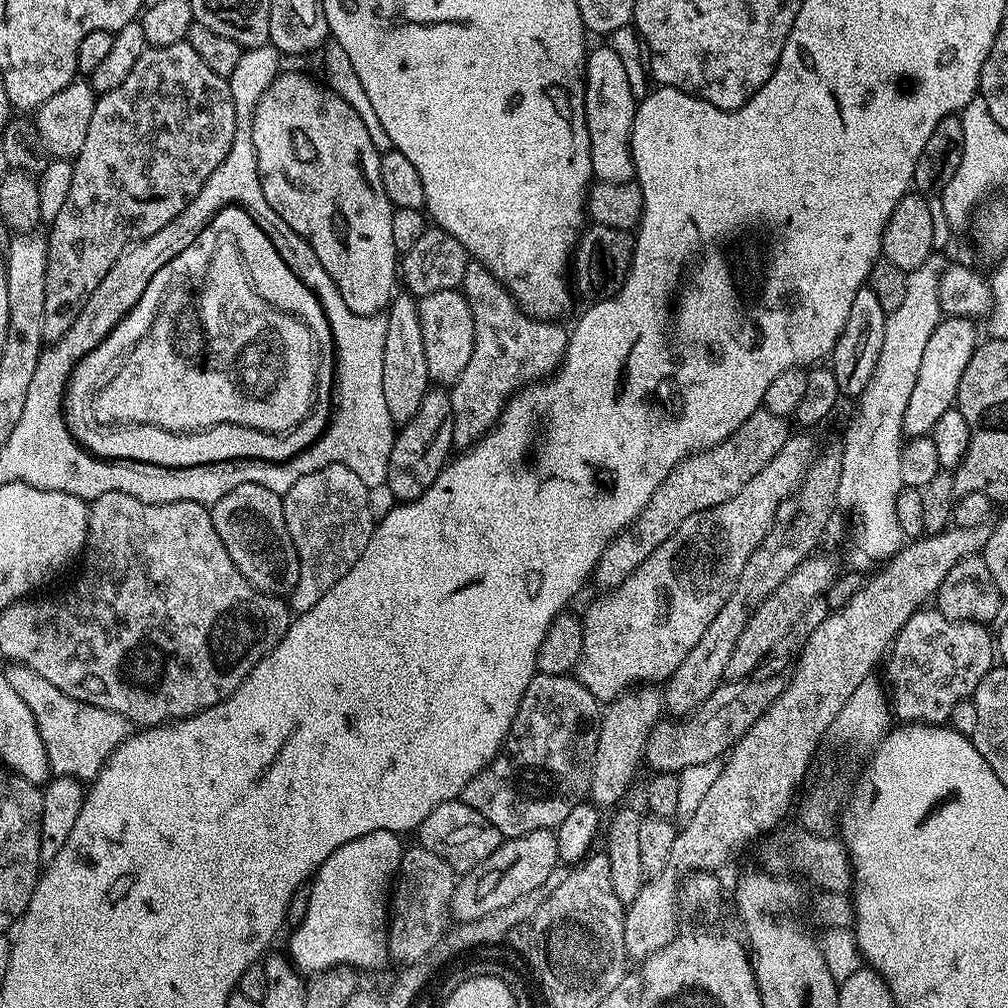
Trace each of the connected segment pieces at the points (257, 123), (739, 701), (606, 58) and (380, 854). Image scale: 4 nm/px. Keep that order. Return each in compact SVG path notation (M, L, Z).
M300 72L283 73L262 94L252 123L262 194L278 218L318 254L318 262L330 274L342 302L359 316L378 316L391 304L392 287L398 284L398 253L390 231L392 203L382 190L378 151L362 118L349 102L319 82Z
M781 654L767 656L750 674L725 679L714 694L702 702L687 718L677 719L676 724L655 724L644 748L660 752L662 772L679 774L686 766L702 766L702 762L720 760L762 718L762 714L782 694L790 679L790 660Z
M609 46L587 53L584 61L584 113L590 134L590 162L599 182L626 182L633 179L632 127L638 101L630 92L629 79L621 58Z
M385 828L354 842L346 842L326 862L322 862L311 881L309 908L300 924L291 929L292 937L288 940L287 955L297 969L304 974L325 972L331 968L347 966L357 970L376 968L379 964L389 963L388 922L390 919L390 893L400 870L401 837Z

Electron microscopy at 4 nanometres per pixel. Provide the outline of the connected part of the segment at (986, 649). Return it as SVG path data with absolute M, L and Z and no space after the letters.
M932 606L914 613L892 641L886 656L886 691L895 719L909 724L947 725L954 706L975 697L978 682L994 666L998 648L988 630L988 624L946 618Z

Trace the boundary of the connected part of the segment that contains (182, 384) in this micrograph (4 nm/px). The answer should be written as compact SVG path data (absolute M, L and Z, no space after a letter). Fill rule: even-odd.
M239 206L223 208L205 228L196 233L196 240L182 250L154 278L150 286L138 298L138 302L118 322L113 332L86 358L76 363L72 377L68 379L68 390L64 397L68 430L76 437L76 443L83 446L97 458L110 460L141 460L147 464L165 464L181 468L191 464L209 464L219 460L277 460L291 458L288 453L288 439L301 433L305 421L312 417L312 409L320 404L322 385L322 347L316 334L300 313L282 310L272 300L272 252L274 242L262 234L262 230L250 218L250 214Z

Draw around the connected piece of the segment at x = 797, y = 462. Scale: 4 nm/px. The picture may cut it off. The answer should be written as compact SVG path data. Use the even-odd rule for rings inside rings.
M789 435L786 446L782 446L779 454L774 458L770 458L770 462L766 462L766 466L762 466L762 470L758 470L758 474L754 474L754 478L750 478L750 482L746 482L746 486L742 486L742 490L738 494L734 494L734 498L730 498L718 506L698 510L698 514L690 514L690 518L686 518L686 522L678 525L674 530L674 534L670 534L670 538L666 538L666 542L662 542L662 546L658 546L658 550L654 550L654 554L650 554L650 558L646 558L646 562L642 562L642 566L635 568L616 588L611 589L607 594L601 595L604 596L601 600L594 601L585 612L582 612L584 622L582 654L580 655L580 661L575 666L574 678L579 684L586 686L586 690L590 690L590 694L594 694L596 700L611 702L617 696L627 692L630 686L640 686L645 682L667 681L668 677L682 662L682 658L686 658L686 654L690 654L690 650L694 650L694 645L702 638L702 634L706 634L706 626L710 626L710 622L714 622L718 610L722 610L726 598L730 598L730 594L738 582L738 574L742 574L742 566L746 566L746 558L750 558L752 551L766 538L766 534L776 517L776 512L780 509L780 503L795 492L801 480L804 479L804 475L808 473L808 467L812 465L812 461L818 455L818 447L816 448L815 442L808 437L811 435L800 435L804 436Z

